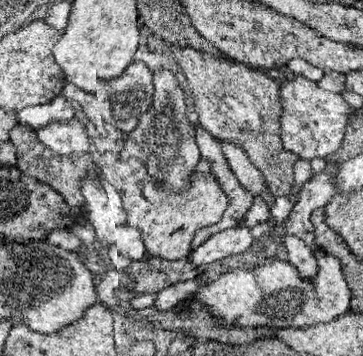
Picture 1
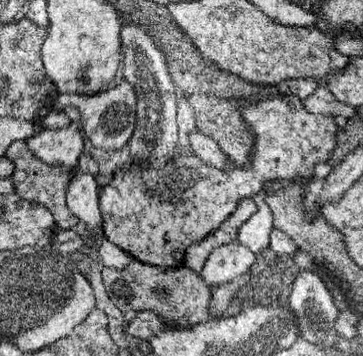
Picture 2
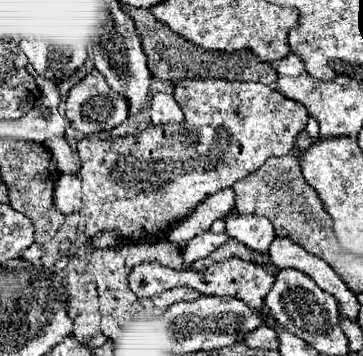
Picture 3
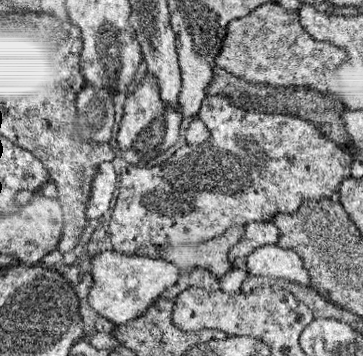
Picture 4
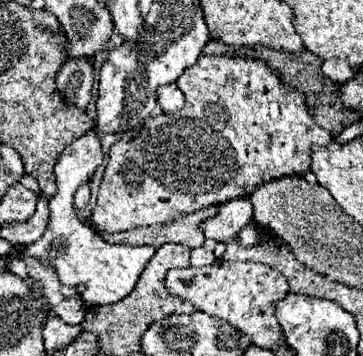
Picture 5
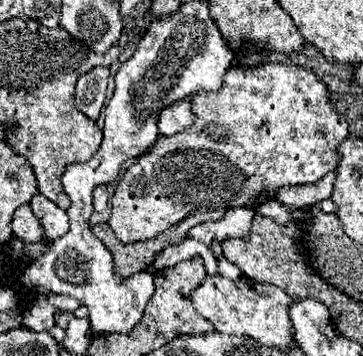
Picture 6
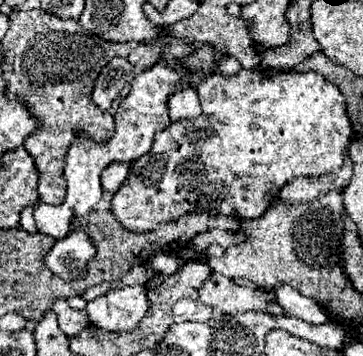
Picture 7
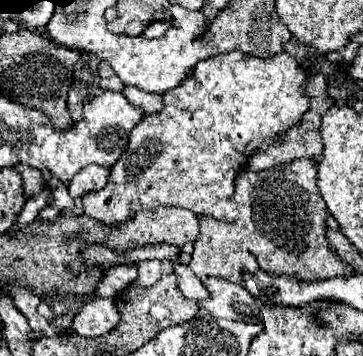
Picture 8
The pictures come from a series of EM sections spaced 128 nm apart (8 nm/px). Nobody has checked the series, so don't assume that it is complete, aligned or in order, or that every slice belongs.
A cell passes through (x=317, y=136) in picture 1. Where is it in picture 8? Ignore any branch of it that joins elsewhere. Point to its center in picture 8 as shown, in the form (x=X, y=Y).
(x=203, y=151)

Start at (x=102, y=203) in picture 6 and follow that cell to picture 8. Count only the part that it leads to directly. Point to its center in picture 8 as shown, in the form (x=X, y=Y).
(x=93, y=178)

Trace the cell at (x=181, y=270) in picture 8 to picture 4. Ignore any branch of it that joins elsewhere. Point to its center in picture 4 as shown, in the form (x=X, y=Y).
(x=274, y=315)

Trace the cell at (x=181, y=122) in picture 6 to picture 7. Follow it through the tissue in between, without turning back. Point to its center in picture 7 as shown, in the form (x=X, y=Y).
(x=186, y=104)

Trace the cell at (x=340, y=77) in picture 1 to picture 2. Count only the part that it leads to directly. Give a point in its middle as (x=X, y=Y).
(x=324, y=103)

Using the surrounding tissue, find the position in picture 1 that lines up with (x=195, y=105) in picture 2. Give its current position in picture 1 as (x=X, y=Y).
(x=209, y=90)

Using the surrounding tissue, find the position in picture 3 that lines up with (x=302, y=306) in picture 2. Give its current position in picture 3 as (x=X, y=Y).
(x=284, y=290)

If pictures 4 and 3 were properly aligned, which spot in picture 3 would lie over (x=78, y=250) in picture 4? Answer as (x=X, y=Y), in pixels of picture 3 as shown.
(x=43, y=250)

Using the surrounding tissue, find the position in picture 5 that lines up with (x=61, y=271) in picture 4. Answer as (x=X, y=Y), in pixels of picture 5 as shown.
(x=39, y=259)

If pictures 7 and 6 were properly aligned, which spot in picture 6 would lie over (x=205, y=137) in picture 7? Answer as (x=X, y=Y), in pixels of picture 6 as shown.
(x=199, y=137)

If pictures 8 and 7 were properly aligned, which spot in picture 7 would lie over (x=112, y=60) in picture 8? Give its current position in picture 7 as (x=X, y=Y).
(x=142, y=48)

